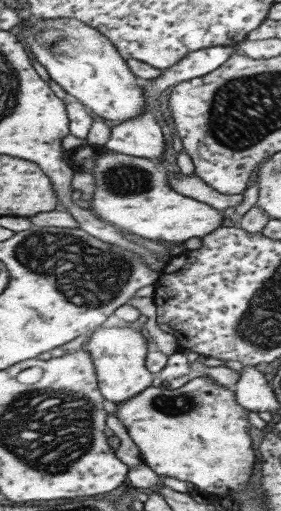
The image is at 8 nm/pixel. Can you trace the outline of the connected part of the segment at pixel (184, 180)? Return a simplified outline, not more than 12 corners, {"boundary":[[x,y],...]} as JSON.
{"boundary":[[193,173],[170,174],[177,193],[221,211],[235,209],[241,194],[219,193]]}

